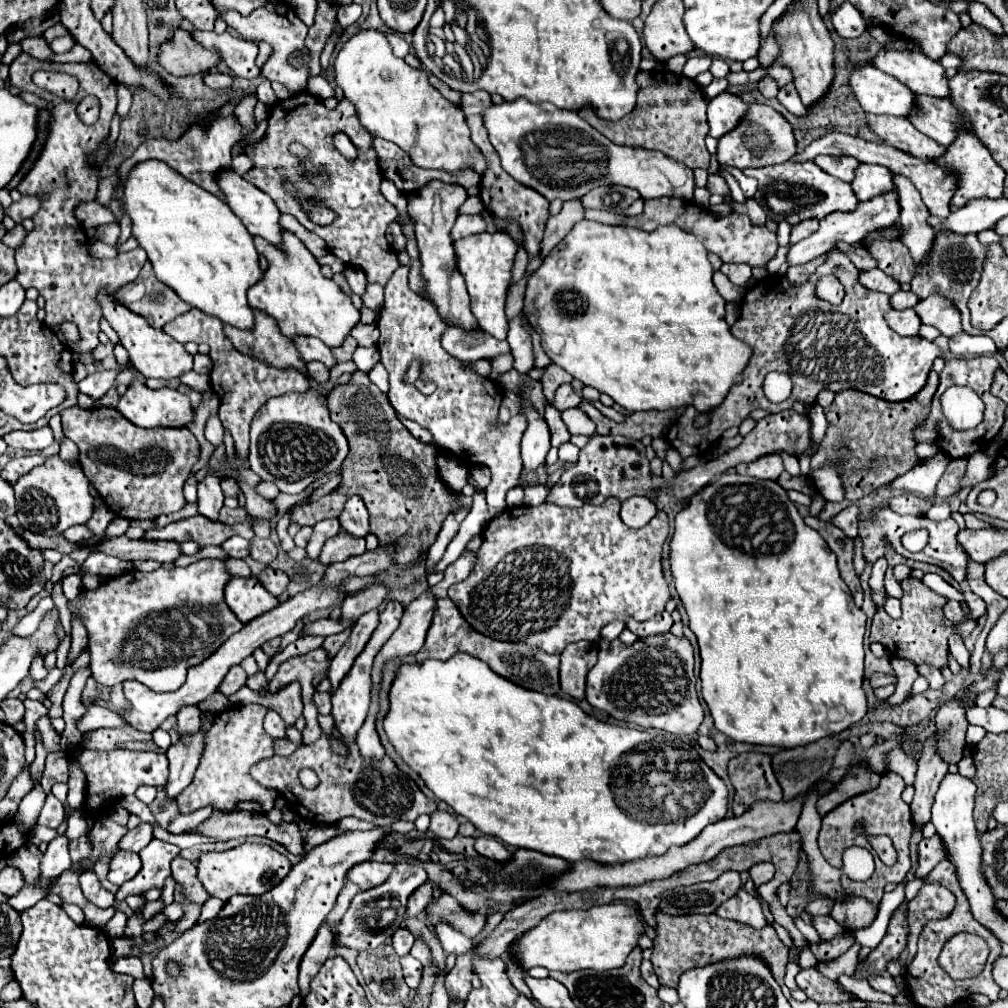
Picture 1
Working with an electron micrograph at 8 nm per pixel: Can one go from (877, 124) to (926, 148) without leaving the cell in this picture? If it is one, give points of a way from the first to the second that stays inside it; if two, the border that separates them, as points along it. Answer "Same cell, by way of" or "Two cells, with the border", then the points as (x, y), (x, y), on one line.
Same cell, by way of (914, 145), (924, 150)

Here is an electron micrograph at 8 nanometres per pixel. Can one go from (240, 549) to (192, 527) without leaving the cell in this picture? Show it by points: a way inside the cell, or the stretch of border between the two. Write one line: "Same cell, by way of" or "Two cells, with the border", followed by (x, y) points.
Two cells, with the border (220, 546), (221, 544), (223, 544), (223, 542), (225, 542), (225, 540), (228, 540), (229, 538), (231, 538), (231, 536), (234, 535), (250, 540)

